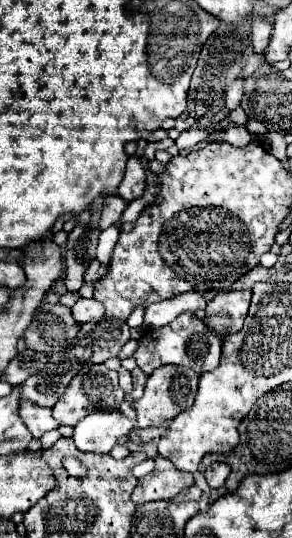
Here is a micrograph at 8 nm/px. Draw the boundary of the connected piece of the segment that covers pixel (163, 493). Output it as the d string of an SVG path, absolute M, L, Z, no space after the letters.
M163 457L155 459L155 469L141 479L141 485L137 487L137 493L133 493L133 501L137 505L145 501L157 501L157 499L171 499L179 491L191 487L193 475L179 471L171 465L171 461L165 461Z

